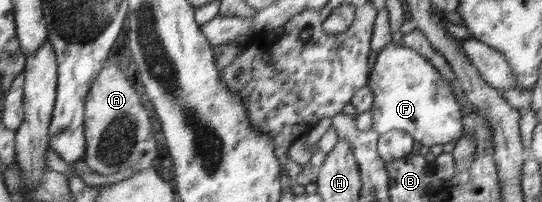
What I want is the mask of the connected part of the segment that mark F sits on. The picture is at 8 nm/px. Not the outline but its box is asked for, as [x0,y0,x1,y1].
[368,42,463,147]

